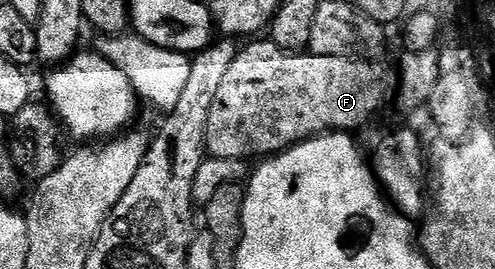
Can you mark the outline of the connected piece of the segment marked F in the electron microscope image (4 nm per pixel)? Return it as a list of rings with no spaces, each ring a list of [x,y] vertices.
[[[268,38],[245,44],[248,45],[241,47],[234,62],[230,62],[230,70],[226,70],[226,76],[218,85],[214,106],[210,106],[210,116],[204,131],[204,147],[207,155],[214,158],[246,161],[251,161],[252,156],[271,158],[277,152],[284,152],[292,145],[311,140],[314,136],[330,132],[355,133],[355,128],[366,127],[379,114],[388,96],[396,96],[398,92],[395,70],[388,68],[384,72],[383,66],[376,64],[380,62],[363,62],[358,58],[344,56],[297,54],[279,48]]]

